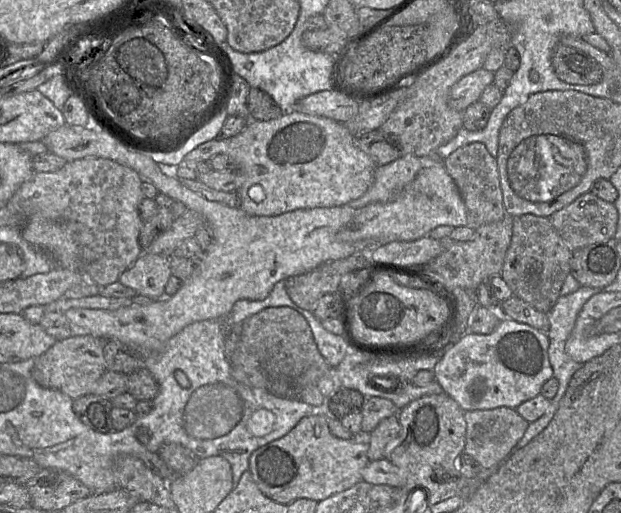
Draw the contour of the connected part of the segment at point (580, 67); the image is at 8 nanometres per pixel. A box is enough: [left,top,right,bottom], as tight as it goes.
[551,44,604,85]

